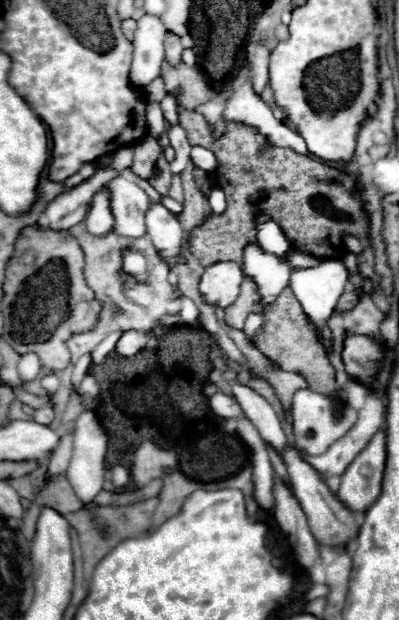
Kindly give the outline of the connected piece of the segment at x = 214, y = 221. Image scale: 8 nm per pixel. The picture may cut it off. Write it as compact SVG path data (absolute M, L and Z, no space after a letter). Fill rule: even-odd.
M180 108L178 114L180 126L186 130L190 144L198 144L214 152L218 160L218 168L214 174L216 186L224 190L228 200L228 208L224 214L212 216L192 232L190 252L200 260L202 266L224 260L242 266L244 248L248 244L256 244L258 216L270 216L282 228L294 248L316 258L338 258L338 254L342 258L344 234L352 234L364 244L370 242L370 216L364 210L364 202L356 198L356 176L320 162L318 158L298 154L292 148L270 146L268 150L262 150L262 146L268 146L268 140L252 126L228 122L222 136L214 138L202 114L188 112L184 108ZM256 192L264 192L264 196L258 202L250 202L250 196Z

